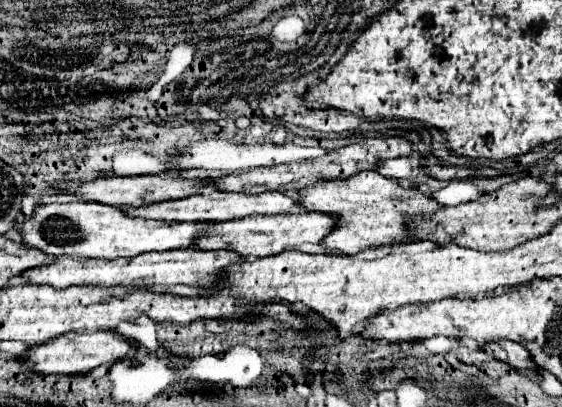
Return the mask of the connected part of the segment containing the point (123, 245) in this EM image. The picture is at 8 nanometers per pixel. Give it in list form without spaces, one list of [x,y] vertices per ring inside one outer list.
[[[68,202],[68,204],[42,204],[30,218],[24,218],[20,226],[24,242],[44,250],[52,256],[82,256],[82,258],[118,258],[136,256],[150,250],[174,250],[192,248],[196,230],[204,230],[212,222],[160,222],[134,218],[122,212],[120,206],[108,206],[100,202]]]

